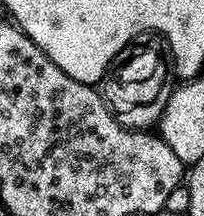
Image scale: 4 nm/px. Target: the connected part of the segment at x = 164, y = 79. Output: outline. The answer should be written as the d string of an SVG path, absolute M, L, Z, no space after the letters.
M141 38L134 39L129 47L113 59L99 91L120 124L128 128L149 130L160 121L167 106L169 95L175 87L175 73L170 57L166 55L166 45L144 44L143 41Z

